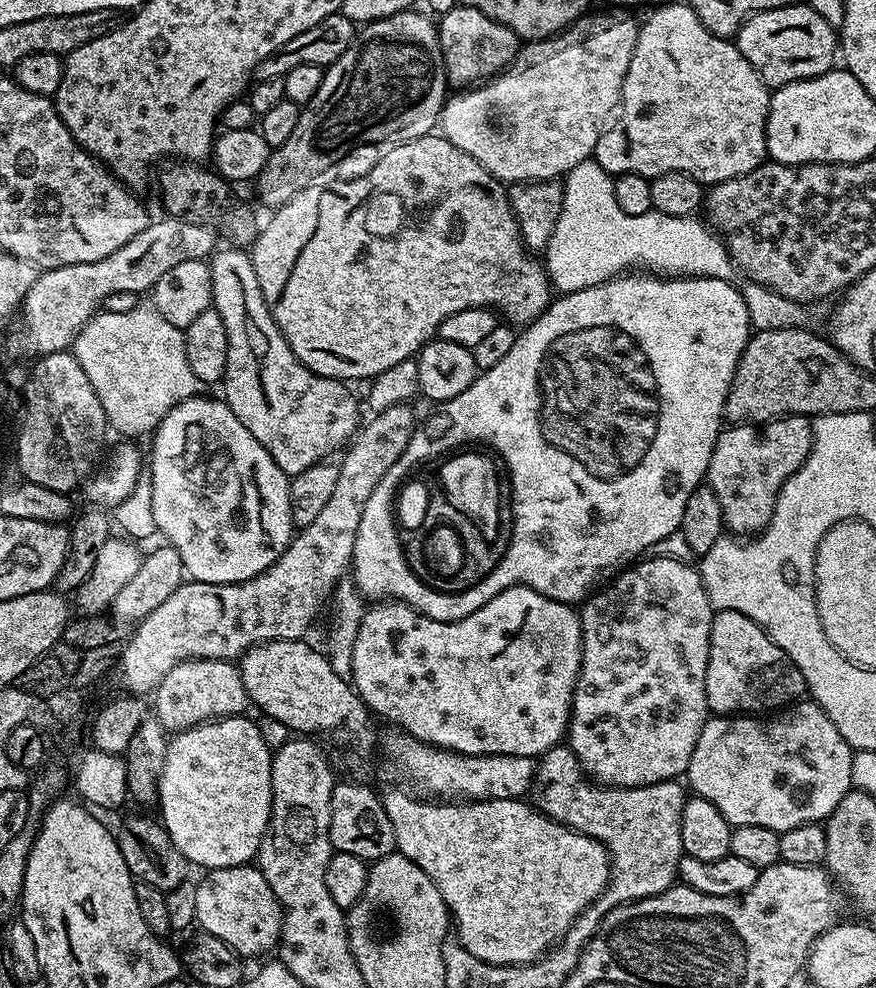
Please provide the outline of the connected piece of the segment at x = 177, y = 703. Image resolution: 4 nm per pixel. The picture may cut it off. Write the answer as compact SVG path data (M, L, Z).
M187 660L162 678L154 693L154 718L169 733L182 732L210 720L247 713L250 701L239 667L230 660Z

